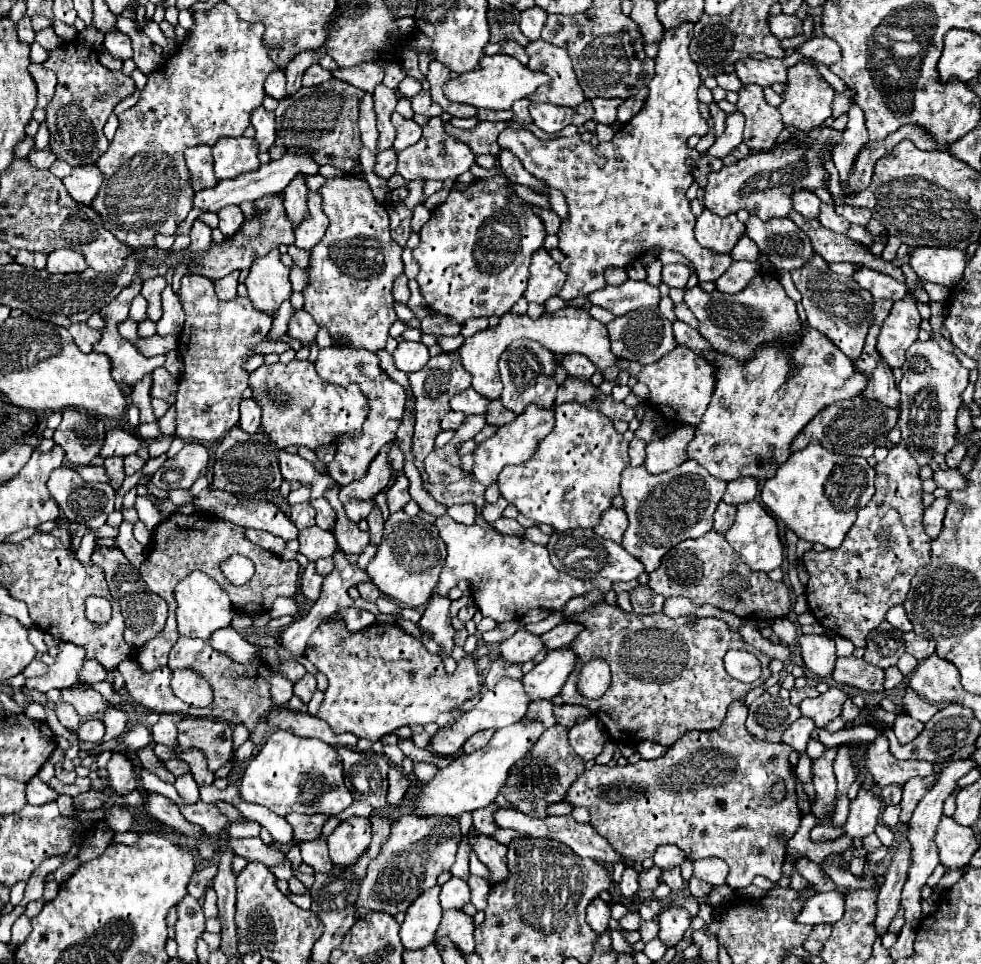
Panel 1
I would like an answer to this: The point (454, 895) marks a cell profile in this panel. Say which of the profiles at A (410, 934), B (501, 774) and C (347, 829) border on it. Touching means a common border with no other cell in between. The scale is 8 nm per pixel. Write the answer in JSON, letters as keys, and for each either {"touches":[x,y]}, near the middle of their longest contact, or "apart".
{"A":{"touches":[439,899]},"B":"apart","C":"apart"}

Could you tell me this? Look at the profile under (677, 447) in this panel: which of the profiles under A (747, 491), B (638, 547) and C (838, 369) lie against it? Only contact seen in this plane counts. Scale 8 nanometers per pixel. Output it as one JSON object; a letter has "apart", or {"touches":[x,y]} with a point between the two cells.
{"A":"apart","B":{"touches":[662,472]},"C":{"touches":[689,443]}}

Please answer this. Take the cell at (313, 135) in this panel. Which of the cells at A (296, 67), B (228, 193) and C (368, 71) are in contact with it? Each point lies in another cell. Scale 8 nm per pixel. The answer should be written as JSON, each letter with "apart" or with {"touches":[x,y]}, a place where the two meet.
{"A":{"touches":[295,91]},"B":{"touches":[299,154]},"C":{"touches":[349,83]}}

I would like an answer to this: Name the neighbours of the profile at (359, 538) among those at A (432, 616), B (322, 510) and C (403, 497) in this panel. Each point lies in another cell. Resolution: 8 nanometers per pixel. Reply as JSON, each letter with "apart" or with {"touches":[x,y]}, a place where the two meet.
{"A":"apart","B":{"touches":[336,518]},"C":"apart"}

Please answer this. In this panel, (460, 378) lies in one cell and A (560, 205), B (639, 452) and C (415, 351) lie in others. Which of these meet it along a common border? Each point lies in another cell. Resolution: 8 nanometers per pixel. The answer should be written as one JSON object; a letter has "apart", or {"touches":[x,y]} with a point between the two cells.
{"A":"apart","B":"apart","C":{"touches":[422,368]}}

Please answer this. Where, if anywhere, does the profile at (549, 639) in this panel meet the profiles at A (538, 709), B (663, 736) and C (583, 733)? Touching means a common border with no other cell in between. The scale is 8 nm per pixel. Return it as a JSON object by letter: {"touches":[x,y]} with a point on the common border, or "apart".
{"A":"apart","B":{"touches":[580,632]},"C":"apart"}

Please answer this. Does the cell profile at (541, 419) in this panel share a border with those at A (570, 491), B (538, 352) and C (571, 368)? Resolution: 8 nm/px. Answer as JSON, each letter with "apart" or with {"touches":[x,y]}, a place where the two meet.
{"A":{"touches":[535,447]},"B":{"touches":[537,404]},"C":"apart"}

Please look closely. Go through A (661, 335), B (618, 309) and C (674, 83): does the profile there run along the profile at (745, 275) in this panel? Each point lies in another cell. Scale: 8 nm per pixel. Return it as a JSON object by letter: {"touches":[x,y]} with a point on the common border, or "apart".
{"A":"apart","B":"apart","C":{"touches":[725,271]}}

